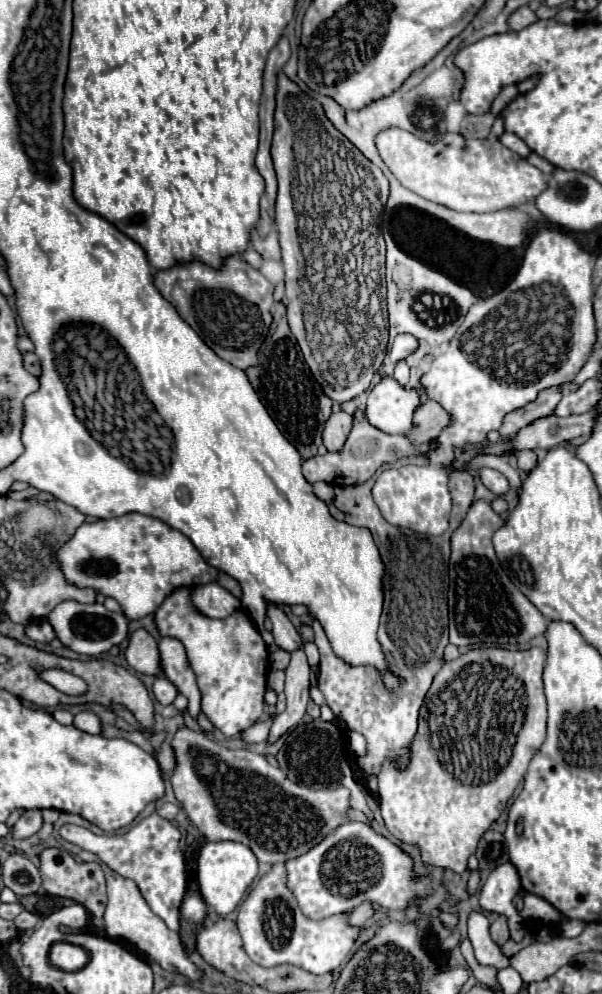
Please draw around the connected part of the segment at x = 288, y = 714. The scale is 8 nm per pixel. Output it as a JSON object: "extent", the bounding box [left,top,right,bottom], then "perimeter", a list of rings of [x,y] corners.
{"extent":[269,649,309,743],"perimeter":[[[299,649],[291,653],[291,663],[285,671],[285,695],[287,695],[287,709],[273,719],[271,731],[269,731],[269,743],[275,743],[279,737],[283,737],[289,729],[297,727],[297,723],[303,721],[305,709],[309,703],[309,665],[305,659],[305,653]]]}

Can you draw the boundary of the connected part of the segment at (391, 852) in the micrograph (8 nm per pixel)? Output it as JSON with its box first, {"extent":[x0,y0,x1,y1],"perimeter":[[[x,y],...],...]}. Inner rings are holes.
{"extent":[285,821,429,919],"perimeter":[[[349,821],[337,827],[333,835],[305,855],[285,861],[285,867],[289,873],[287,885],[295,893],[303,913],[311,919],[355,909],[363,901],[373,901],[387,909],[405,909],[411,899],[429,893],[427,879],[413,881],[413,861],[407,853],[381,837],[369,823]]]}

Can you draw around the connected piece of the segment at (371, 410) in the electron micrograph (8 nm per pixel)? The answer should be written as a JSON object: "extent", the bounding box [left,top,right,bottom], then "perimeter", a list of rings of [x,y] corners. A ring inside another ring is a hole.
{"extent":[367,375,421,433],"perimeter":[[[385,375],[367,397],[367,419],[385,433],[409,433],[413,415],[421,405],[419,393]]]}

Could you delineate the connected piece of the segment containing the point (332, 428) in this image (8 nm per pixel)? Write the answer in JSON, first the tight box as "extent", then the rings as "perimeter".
{"extent":[323,405,351,451],"perimeter":[[[333,405],[333,413],[327,419],[323,431],[323,443],[327,451],[339,451],[347,439],[349,429],[351,429],[351,415],[345,413],[339,405]]]}

